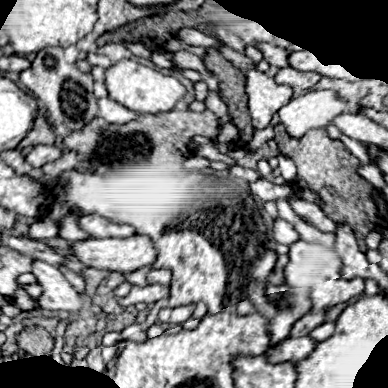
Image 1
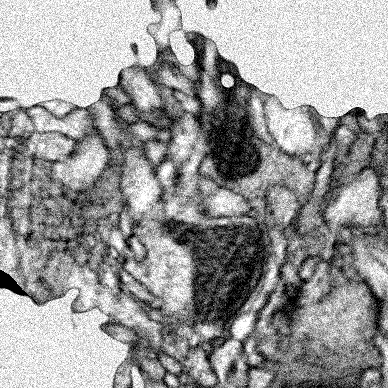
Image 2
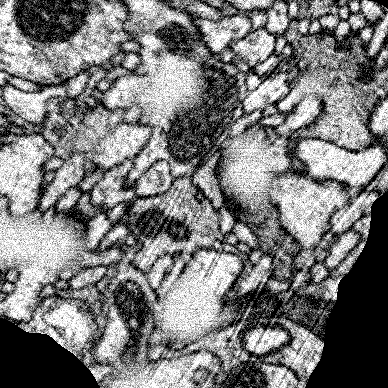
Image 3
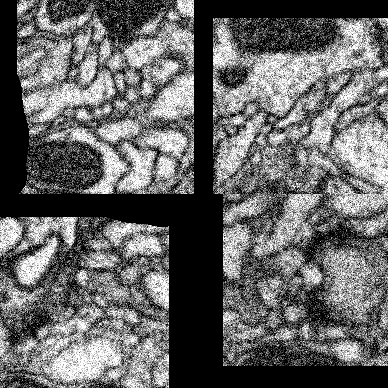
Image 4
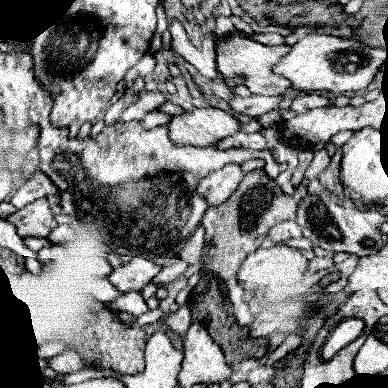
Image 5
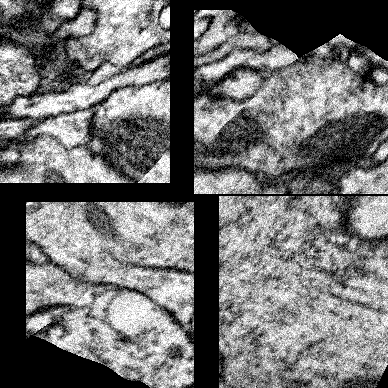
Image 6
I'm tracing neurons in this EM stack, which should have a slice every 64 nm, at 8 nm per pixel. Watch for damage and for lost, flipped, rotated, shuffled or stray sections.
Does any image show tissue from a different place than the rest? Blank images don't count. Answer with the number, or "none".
6

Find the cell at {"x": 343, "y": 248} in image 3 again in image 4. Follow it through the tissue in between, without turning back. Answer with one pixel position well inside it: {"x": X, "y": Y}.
{"x": 139, "y": 244}

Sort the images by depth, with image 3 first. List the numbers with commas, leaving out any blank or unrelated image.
3, 5, 1, 2, 4

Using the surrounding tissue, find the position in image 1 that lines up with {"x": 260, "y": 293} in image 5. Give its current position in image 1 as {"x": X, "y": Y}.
{"x": 194, "y": 100}

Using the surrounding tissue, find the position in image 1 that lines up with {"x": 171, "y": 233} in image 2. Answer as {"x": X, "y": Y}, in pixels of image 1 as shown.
{"x": 169, "y": 235}

